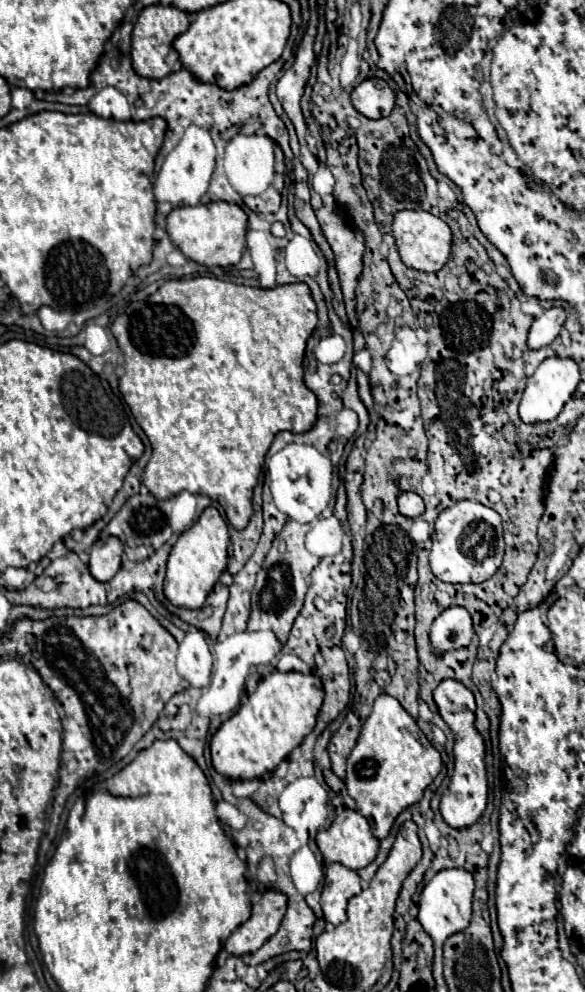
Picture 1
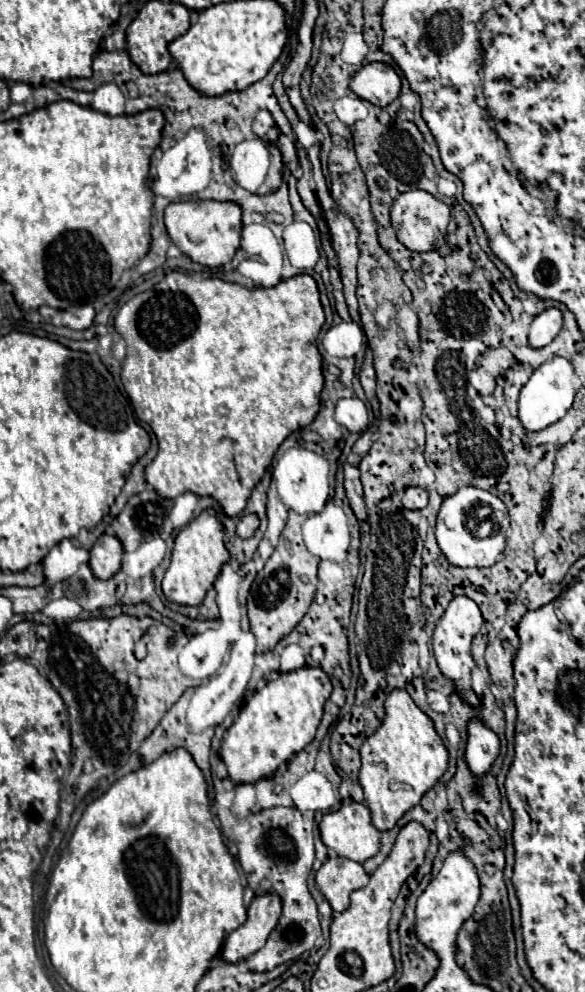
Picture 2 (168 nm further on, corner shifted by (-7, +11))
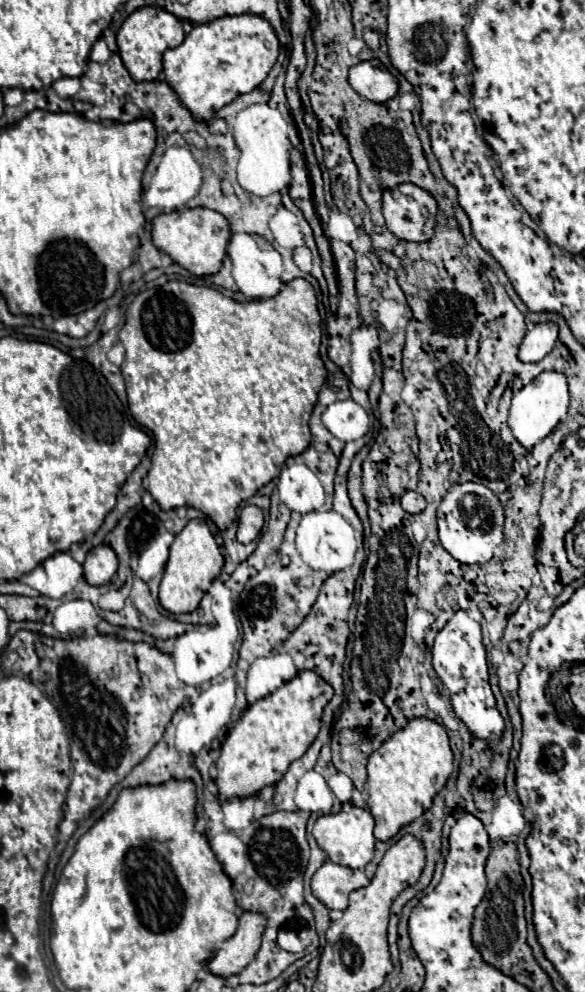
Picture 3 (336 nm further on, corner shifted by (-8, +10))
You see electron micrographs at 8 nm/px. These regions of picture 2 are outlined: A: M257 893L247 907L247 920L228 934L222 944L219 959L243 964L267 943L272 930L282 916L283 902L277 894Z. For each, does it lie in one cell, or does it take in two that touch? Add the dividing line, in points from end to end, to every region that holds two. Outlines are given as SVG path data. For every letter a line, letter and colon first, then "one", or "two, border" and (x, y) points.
A: one

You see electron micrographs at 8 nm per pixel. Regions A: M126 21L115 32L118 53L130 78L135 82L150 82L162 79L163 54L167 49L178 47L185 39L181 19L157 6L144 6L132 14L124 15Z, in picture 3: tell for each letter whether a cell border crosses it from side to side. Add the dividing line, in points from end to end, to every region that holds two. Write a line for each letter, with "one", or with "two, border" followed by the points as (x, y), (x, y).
A: one

